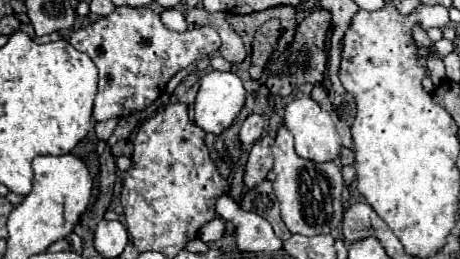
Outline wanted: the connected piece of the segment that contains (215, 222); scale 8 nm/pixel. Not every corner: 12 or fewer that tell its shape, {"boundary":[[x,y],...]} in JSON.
{"boundary":[[212,219],[200,231],[200,239],[210,243],[224,235],[224,221]]}

